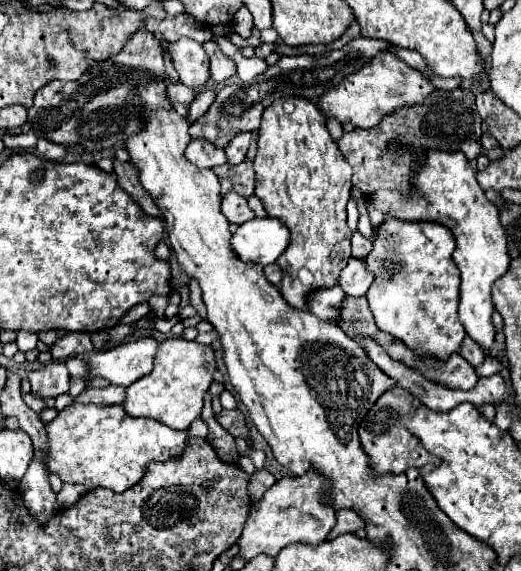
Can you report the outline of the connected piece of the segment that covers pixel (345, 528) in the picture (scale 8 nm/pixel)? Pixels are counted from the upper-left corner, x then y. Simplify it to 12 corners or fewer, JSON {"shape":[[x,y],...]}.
{"shape":[[351,509],[337,511],[337,523],[327,539],[355,533],[363,527],[361,517]]}

